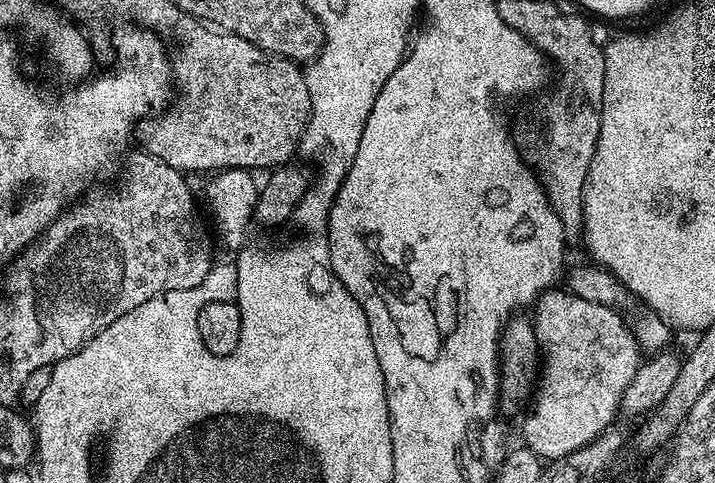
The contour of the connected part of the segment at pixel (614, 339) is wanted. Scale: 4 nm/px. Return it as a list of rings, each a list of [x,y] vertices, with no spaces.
[[[549,291],[541,295],[535,305],[534,323],[540,341],[542,371],[538,387],[531,401],[532,409],[524,420],[523,447],[530,449],[541,461],[551,462],[568,456],[598,439],[613,427],[614,421],[608,412],[620,412],[620,403],[626,386],[634,378],[642,363],[642,353],[635,338],[630,335],[627,323],[620,321],[620,312],[606,305],[588,304],[587,300],[571,294]]]

